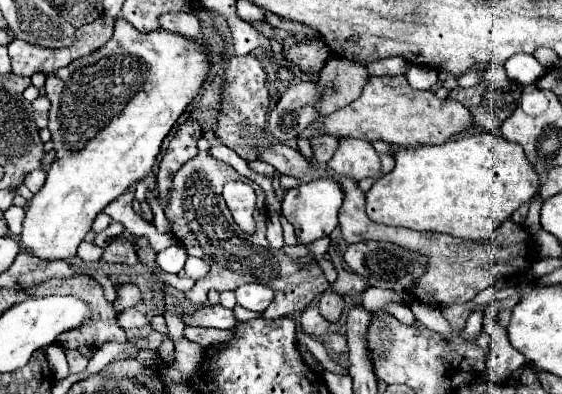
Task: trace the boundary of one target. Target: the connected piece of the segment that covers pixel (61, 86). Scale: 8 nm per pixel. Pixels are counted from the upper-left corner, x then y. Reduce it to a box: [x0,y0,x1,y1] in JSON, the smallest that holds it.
[19,20,205,262]

